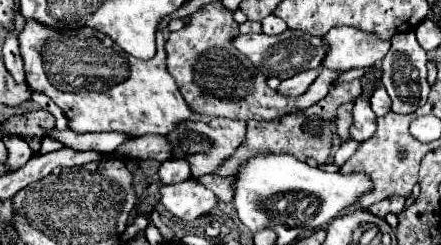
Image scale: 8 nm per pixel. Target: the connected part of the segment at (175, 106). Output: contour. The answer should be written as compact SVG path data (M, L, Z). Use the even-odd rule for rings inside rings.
M24 24L20 38L20 52L26 66L26 82L32 90L48 94L66 114L68 130L76 134L86 132L128 132L132 136L170 134L180 122L202 120L174 84L166 70L164 38L156 34L156 56L152 60L138 60L102 32L74 30L56 32L42 24Z

